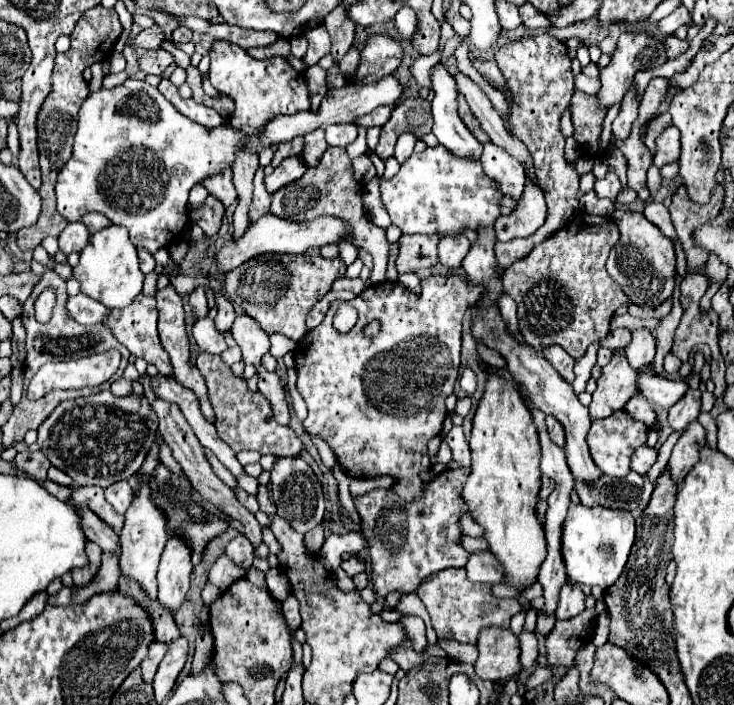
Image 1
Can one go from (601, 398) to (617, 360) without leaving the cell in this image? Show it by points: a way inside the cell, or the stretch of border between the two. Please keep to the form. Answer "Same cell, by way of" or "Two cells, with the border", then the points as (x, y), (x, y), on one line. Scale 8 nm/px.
Same cell, by way of (610, 380)

